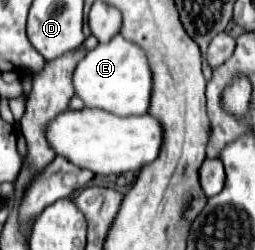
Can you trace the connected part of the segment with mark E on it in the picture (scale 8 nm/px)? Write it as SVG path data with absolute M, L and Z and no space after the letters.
M116 34L110 42L98 44L94 50L90 50L76 66L74 88L88 108L102 108L116 116L146 114L152 96L150 64L138 44L126 40L122 34Z

